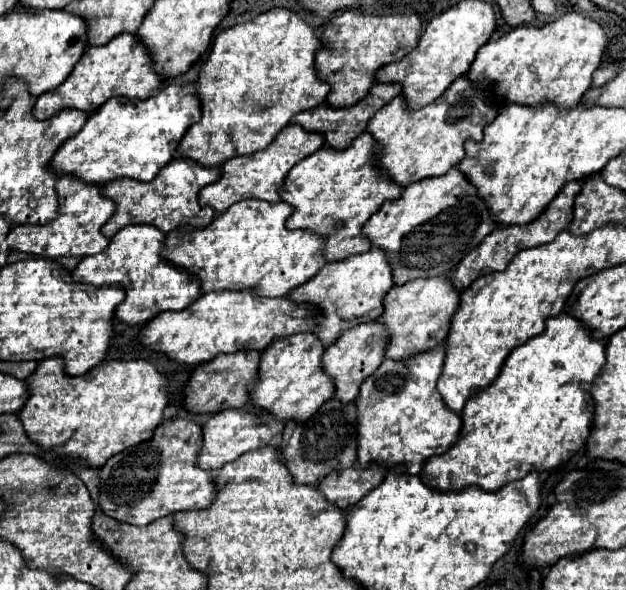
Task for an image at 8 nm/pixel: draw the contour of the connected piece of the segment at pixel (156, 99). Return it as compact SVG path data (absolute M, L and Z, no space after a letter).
M168 85L160 89L156 95L148 99L120 99L112 97L108 103L104 103L98 111L94 111L86 125L70 137L70 141L64 141L64 145L56 151L56 157L52 157L52 167L58 173L70 173L86 183L98 183L104 185L118 177L130 177L138 181L152 181L156 173L168 165L174 159L176 147L180 145L184 133L190 125L200 121L202 117L202 101L196 93L188 93L182 85Z

